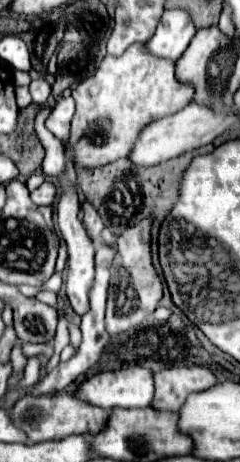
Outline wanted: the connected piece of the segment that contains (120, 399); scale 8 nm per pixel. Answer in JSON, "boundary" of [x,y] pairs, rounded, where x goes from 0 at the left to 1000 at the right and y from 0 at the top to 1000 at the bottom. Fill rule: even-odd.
{"boundary":[[[600,794],[425,803],[333,829],[308,855],[425,885],[617,881],[642,859],[633,803]]]}

